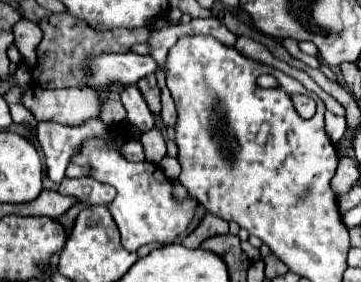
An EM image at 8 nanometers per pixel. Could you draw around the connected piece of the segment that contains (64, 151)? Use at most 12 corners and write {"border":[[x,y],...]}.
{"border":[[99,119],[81,125],[39,123],[37,139],[47,153],[47,171],[61,183],[69,157],[85,137],[109,127]]}

